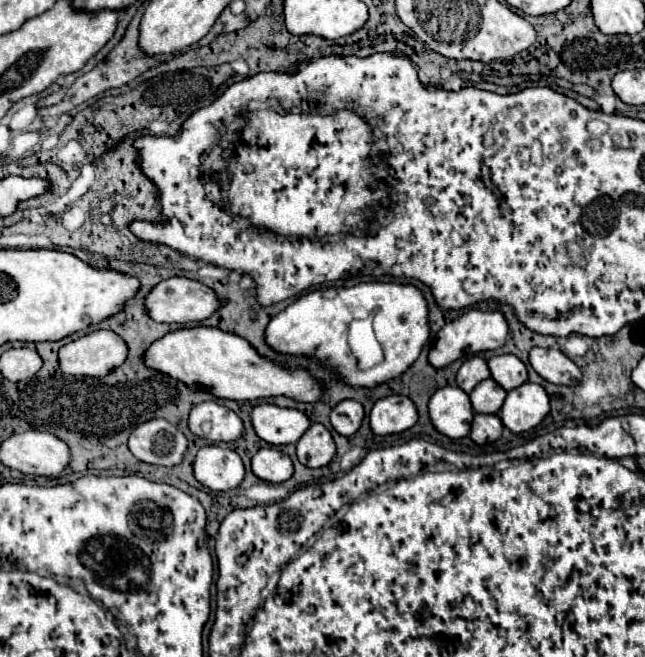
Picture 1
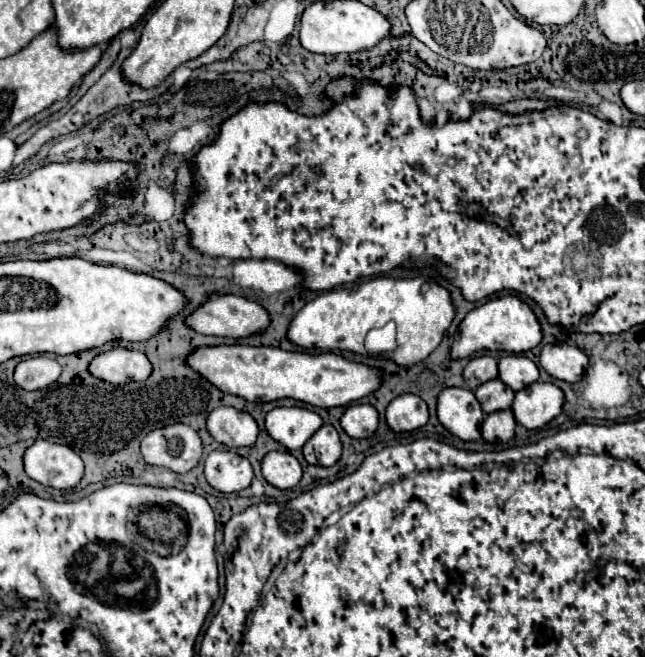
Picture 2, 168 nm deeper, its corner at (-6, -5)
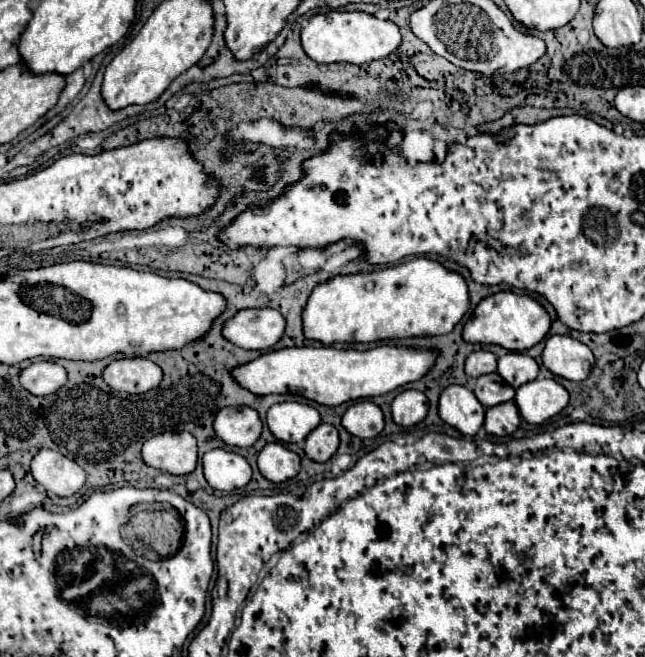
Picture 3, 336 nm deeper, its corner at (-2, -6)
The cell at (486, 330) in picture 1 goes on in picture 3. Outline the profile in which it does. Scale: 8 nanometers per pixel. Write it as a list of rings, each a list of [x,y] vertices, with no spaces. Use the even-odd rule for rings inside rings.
[[[500,291],[496,295],[482,299],[476,305],[472,317],[464,325],[462,339],[480,345],[500,345],[508,351],[526,351],[536,343],[540,343],[546,337],[548,329],[550,329],[550,317],[538,301],[534,301],[528,295]]]

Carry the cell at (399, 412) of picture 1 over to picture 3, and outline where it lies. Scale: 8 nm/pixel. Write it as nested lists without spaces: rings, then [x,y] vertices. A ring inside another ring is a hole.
[[[410,389],[410,391],[402,391],[396,395],[396,399],[392,401],[392,419],[396,425],[400,427],[412,427],[418,425],[426,413],[428,413],[428,399],[424,393]]]

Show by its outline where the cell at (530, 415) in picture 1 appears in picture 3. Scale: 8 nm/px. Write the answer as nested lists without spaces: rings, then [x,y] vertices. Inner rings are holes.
[[[534,379],[516,389],[514,403],[524,421],[540,425],[568,405],[568,391],[554,379]]]

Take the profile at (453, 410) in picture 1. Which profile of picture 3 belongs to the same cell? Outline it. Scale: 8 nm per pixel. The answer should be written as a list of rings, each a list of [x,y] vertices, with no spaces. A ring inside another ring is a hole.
[[[462,385],[446,387],[438,405],[440,419],[466,437],[474,437],[484,423],[484,407],[476,395]]]

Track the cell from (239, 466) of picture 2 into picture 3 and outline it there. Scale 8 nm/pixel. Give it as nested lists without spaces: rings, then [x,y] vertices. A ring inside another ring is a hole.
[[[212,449],[204,455],[202,461],[204,461],[206,481],[210,483],[212,489],[218,489],[218,491],[230,493],[234,489],[240,489],[252,477],[252,469],[248,461],[238,453]]]

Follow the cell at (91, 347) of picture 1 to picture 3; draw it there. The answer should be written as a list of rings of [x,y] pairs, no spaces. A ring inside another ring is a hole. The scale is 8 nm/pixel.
[[[124,357],[124,359],[114,359],[114,361],[104,369],[102,379],[104,379],[112,389],[116,389],[116,391],[126,391],[126,393],[138,395],[140,391],[150,391],[150,389],[154,389],[154,387],[160,383],[160,379],[162,379],[162,369],[160,369],[154,361],[150,361],[150,359],[146,359],[146,357],[130,357],[130,359]]]

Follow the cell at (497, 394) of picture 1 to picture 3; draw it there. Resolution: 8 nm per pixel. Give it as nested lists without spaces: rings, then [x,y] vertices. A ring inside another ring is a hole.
[[[488,373],[476,379],[474,395],[484,407],[494,407],[494,405],[512,401],[514,389],[508,383],[504,383],[504,379],[498,373]]]

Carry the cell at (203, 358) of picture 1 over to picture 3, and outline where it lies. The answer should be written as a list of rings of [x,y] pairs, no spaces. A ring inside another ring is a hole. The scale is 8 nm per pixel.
[[[292,347],[262,353],[252,363],[236,367],[236,383],[254,395],[290,393],[300,395],[320,405],[342,405],[354,399],[384,395],[410,381],[418,381],[434,363],[436,353],[404,347],[374,347],[368,351],[334,349],[334,347]]]

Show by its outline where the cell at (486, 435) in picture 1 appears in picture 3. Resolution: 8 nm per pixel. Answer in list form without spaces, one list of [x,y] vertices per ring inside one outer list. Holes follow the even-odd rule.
[[[514,401],[486,409],[484,429],[486,429],[486,433],[490,433],[494,437],[512,435],[518,429],[518,423],[520,423],[520,415],[518,415],[518,407],[514,405]]]

